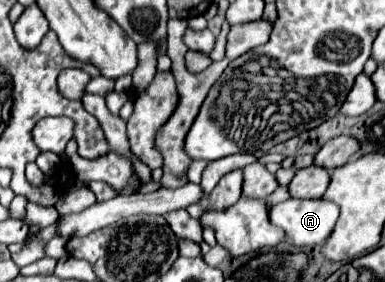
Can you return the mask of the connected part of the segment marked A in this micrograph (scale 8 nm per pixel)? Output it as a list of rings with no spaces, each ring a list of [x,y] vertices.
[[[289,198],[273,206],[269,218],[275,226],[285,230],[295,248],[313,248],[323,244],[333,232],[339,218],[339,206],[325,198]]]

